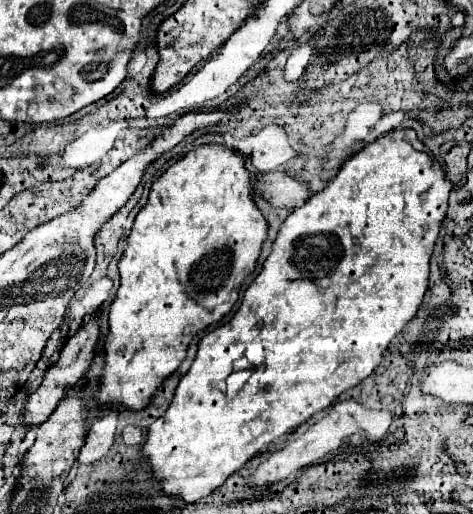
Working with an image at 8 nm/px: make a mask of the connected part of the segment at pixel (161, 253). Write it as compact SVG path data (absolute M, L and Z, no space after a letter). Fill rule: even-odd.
M210 143L210 145L198 145L196 149L192 149L188 155L184 155L180 161L176 161L172 167L168 167L152 185L150 189L150 197L148 197L148 203L142 207L142 211L136 215L136 221L134 221L134 227L128 235L128 247L118 263L118 269L120 269L120 277L122 277L122 283L118 287L118 293L116 293L116 299L112 301L110 305L110 315L108 315L108 321L110 321L110 333L108 333L108 339L104 343L104 351L106 351L106 367L104 367L104 373L102 373L102 379L100 379L100 391L98 391L98 399L106 405L110 403L118 403L122 407L128 407L128 409L142 409L146 407L146 403L152 399L154 391L160 387L160 383L172 375L182 359L186 357L186 349L192 341L192 337L200 331L200 329L206 329L208 325L214 325L218 323L224 315L228 315L234 307L234 303L238 301L238 291L244 283L244 279L248 279L254 269L256 269L256 261L260 257L260 251L262 251L262 245L264 245L264 239L266 239L266 233L268 233L268 221L264 219L262 211L256 207L256 201L254 201L254 187L252 187L252 179L254 179L254 173L248 171L246 167L246 155L240 153L240 151L234 151L226 145L218 145L218 143Z

